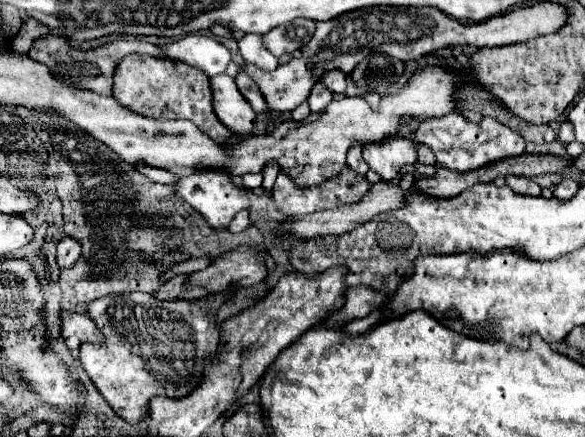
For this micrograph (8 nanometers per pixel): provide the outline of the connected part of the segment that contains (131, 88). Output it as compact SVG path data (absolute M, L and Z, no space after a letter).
M126 55L114 73L114 97L120 105L156 119L190 119L202 133L216 143L226 143L232 131L226 129L212 109L212 91L208 77L196 67L170 59L154 59L150 55Z

